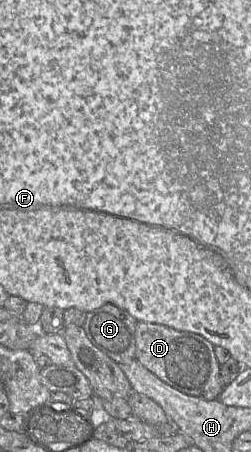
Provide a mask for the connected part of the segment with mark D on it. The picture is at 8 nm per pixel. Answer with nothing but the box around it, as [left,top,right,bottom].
[135,321,225,400]

